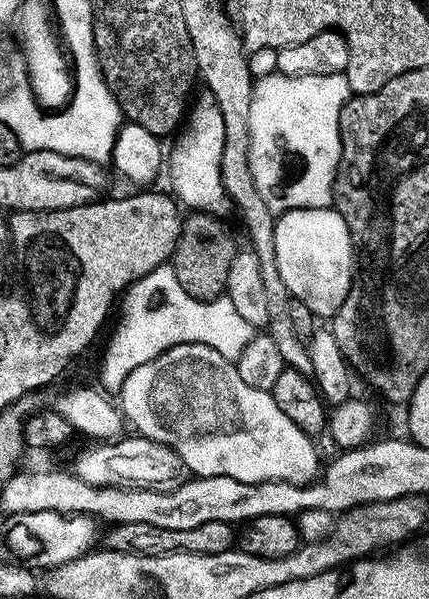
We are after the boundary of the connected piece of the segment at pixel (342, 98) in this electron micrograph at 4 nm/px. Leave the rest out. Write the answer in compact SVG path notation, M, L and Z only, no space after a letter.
M279 72L268 74L263 78L255 79L253 99L250 103L249 118L249 166L253 173L253 180L257 184L262 200L273 212L285 210L309 210L310 208L331 207L334 202L336 189L336 172L340 169L340 113L349 100L350 91L348 79L343 73L338 74L307 74L306 76L286 76Z

